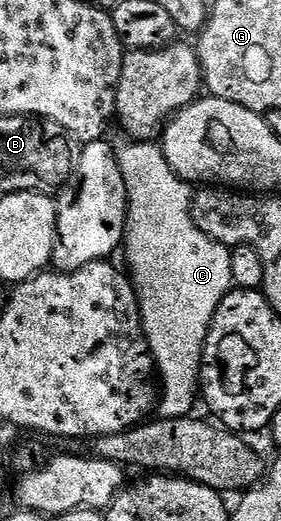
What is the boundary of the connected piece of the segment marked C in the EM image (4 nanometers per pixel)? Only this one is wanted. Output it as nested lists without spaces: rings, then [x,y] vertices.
[[[122,138],[114,144],[114,157],[118,159],[120,174],[124,178],[124,186],[128,203],[126,205],[126,239],[124,241],[124,253],[126,252],[126,264],[128,275],[133,283],[134,291],[138,294],[138,309],[142,312],[142,330],[146,334],[146,341],[150,343],[150,355],[154,357],[157,375],[160,377],[160,399],[156,404],[157,415],[164,419],[180,419],[189,417],[195,410],[194,403],[200,400],[200,377],[202,375],[202,348],[206,345],[206,336],[210,332],[210,323],[216,314],[223,298],[232,291],[234,279],[232,278],[232,258],[230,257],[230,248],[222,244],[219,240],[213,238],[204,230],[200,230],[193,221],[190,213],[190,203],[192,197],[192,188],[185,180],[181,180],[168,166],[166,156],[161,147],[154,142],[143,142]]]

